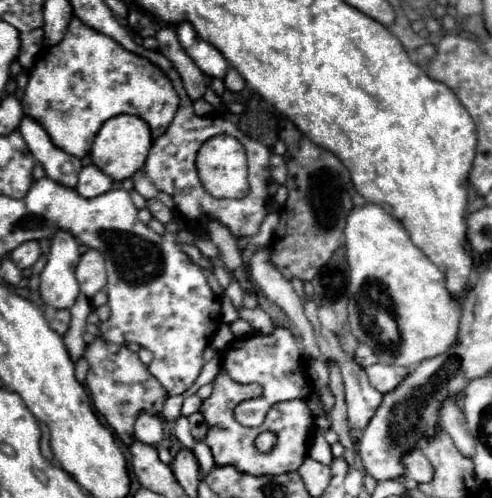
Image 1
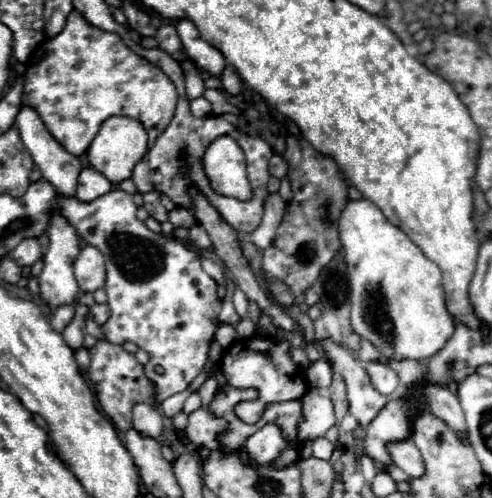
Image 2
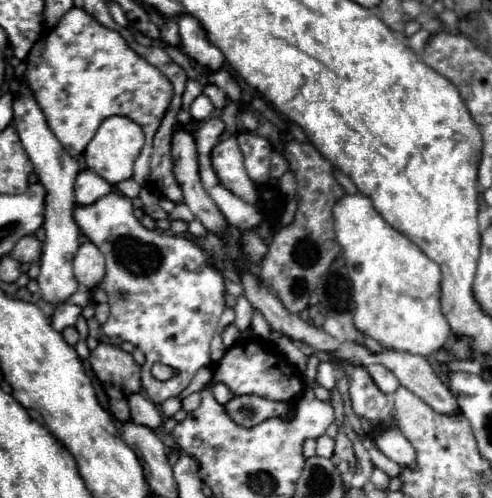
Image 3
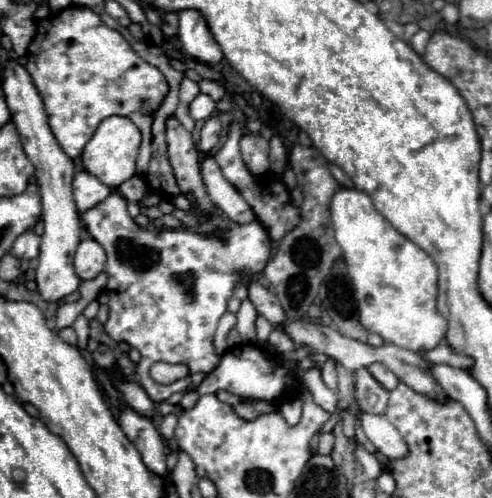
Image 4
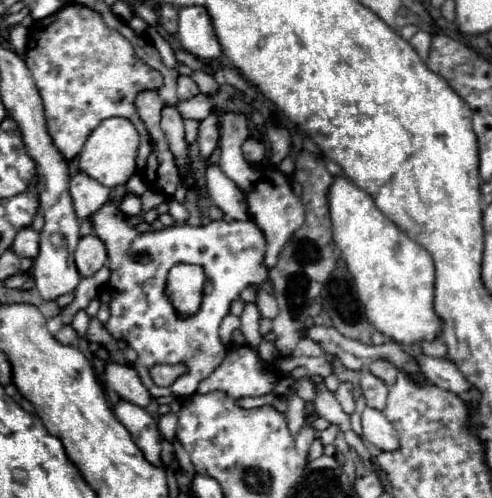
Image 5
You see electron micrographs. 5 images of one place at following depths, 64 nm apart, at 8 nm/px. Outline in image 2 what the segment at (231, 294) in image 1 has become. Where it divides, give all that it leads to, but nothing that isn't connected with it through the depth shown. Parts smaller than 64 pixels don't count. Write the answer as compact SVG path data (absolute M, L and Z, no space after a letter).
M236 286L234 288L234 308L240 316L246 316L248 314L248 298L244 296L244 292Z

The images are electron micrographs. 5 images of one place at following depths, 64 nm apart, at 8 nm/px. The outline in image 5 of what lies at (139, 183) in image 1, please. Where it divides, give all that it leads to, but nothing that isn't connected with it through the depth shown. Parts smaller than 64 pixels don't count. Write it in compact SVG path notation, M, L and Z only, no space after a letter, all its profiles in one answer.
M66 4L62 6L56 14L44 18L44 20L36 20L30 26L30 42L28 42L28 52L26 52L26 66L30 68L34 80L36 80L36 88L44 100L44 108L46 108L46 122L48 122L48 132L52 136L52 140L56 142L58 150L64 154L66 160L72 160L74 156L80 154L86 138L90 136L90 132L106 118L110 116L122 116L128 118L138 134L140 134L140 150L138 150L138 170L142 170L146 166L148 154L150 154L150 136L148 130L144 126L144 122L140 120L134 100L140 92L144 90L158 90L162 88L162 74L154 68L150 68L148 64L144 64L136 54L134 48L130 46L130 42L120 36L120 32L108 28L102 20L102 16L82 4Z

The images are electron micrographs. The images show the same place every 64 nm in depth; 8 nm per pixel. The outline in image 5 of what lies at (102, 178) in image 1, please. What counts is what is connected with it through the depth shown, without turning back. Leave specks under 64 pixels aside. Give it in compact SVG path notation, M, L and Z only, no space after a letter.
M78 172L70 180L70 194L74 200L74 208L78 218L88 218L94 214L102 204L108 202L110 198L110 188L102 186L94 178L86 176L84 172Z

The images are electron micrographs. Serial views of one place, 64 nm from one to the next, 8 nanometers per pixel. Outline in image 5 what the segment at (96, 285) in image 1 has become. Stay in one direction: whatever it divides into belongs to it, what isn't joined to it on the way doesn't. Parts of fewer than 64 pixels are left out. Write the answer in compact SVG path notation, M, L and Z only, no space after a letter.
M94 234L84 236L80 240L80 244L78 244L76 252L74 252L74 258L76 258L76 268L78 268L82 278L96 274L108 262L106 248L104 248L102 240L98 236L94 236Z

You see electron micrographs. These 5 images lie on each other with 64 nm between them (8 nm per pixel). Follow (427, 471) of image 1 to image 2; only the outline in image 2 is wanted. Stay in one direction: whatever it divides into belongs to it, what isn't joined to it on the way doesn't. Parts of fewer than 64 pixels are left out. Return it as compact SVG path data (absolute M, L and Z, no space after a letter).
M402 440L388 446L392 460L398 468L402 468L410 478L420 478L426 472L424 460L420 456L420 450L412 444L412 440Z

